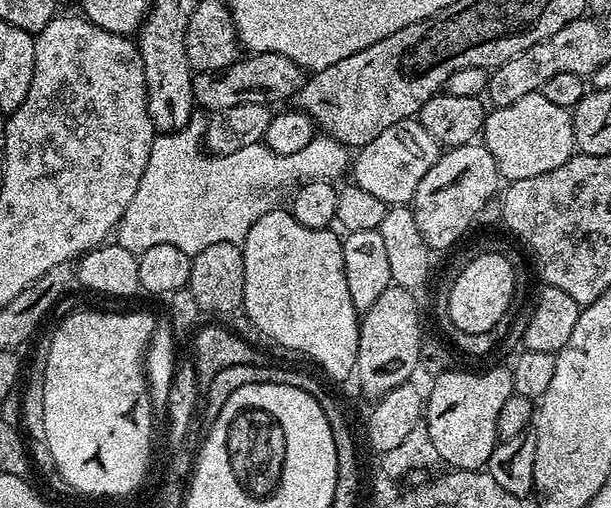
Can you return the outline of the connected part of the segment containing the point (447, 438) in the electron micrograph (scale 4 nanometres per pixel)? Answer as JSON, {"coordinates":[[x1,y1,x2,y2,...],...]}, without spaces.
{"coordinates":[[508,367,493,368,490,372,442,372,433,380,433,389,427,392,424,401,424,425,429,429,431,440,435,444,440,459,449,463,453,470,481,470,486,467,494,448,499,443,497,423,503,410,503,402,514,395,513,374]]}

